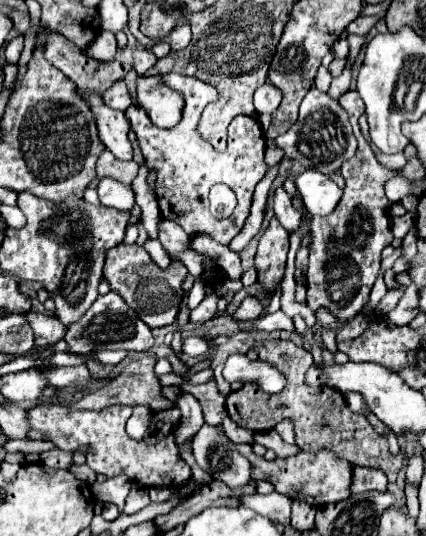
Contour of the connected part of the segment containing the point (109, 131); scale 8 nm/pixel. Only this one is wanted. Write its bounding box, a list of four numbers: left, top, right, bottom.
[82,92,132,160]

